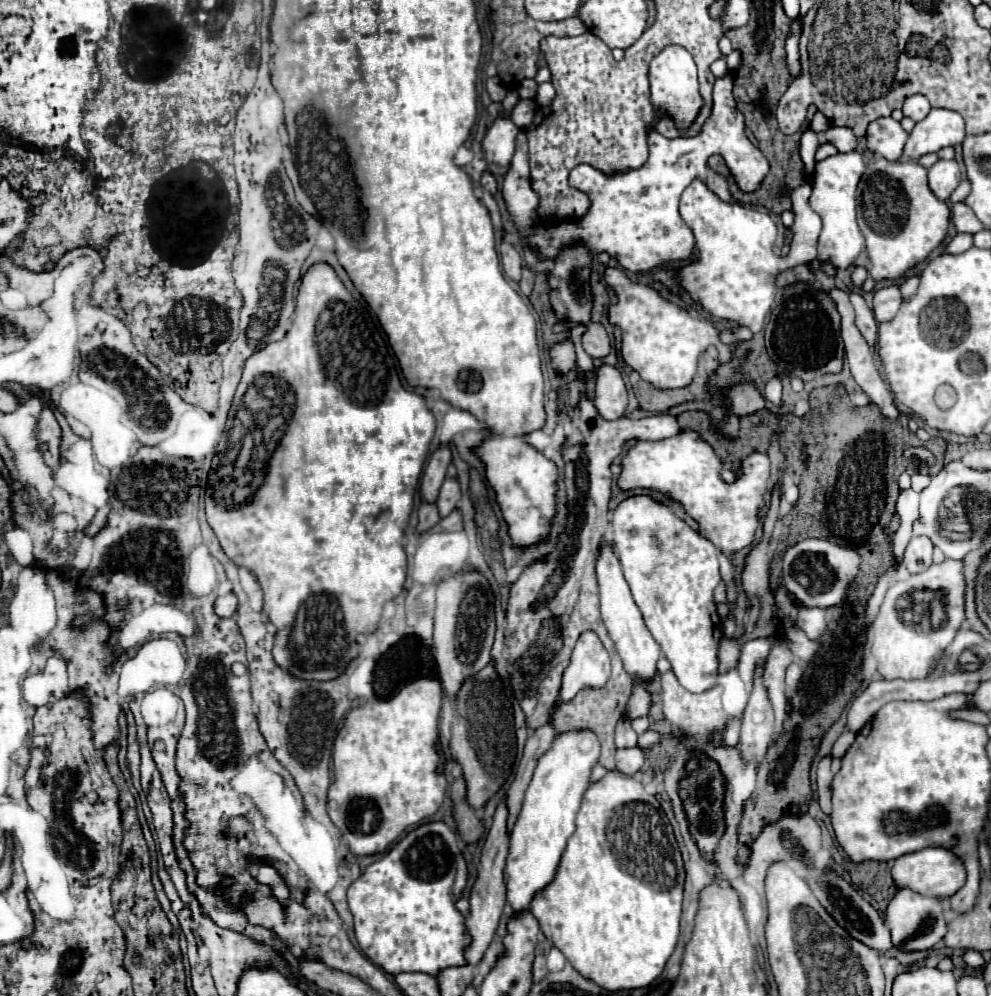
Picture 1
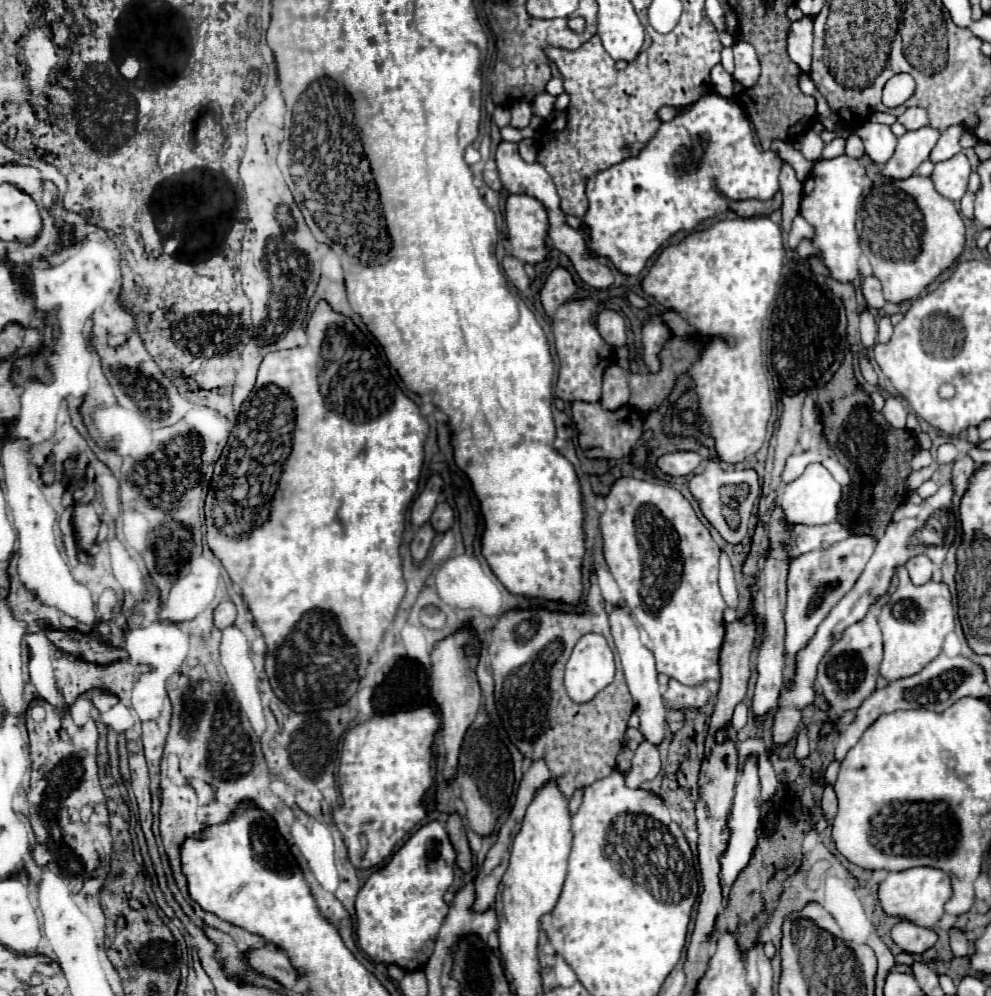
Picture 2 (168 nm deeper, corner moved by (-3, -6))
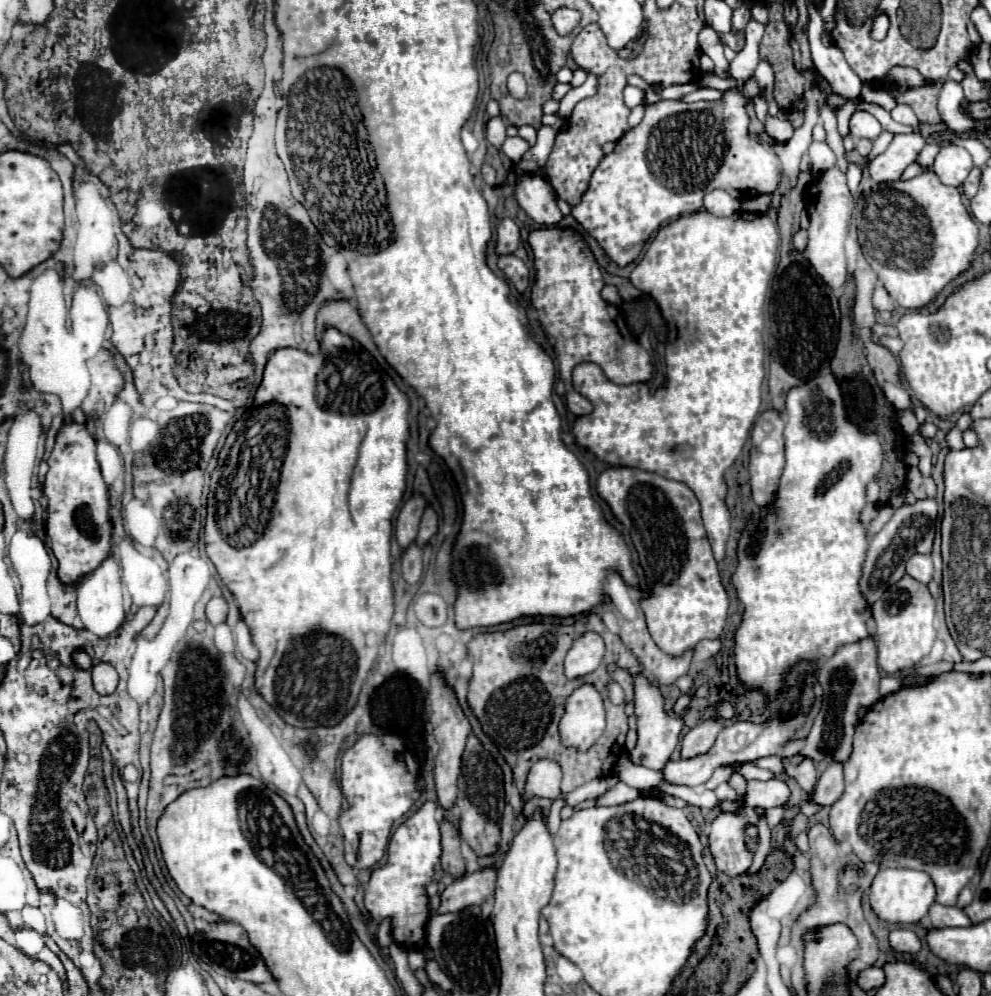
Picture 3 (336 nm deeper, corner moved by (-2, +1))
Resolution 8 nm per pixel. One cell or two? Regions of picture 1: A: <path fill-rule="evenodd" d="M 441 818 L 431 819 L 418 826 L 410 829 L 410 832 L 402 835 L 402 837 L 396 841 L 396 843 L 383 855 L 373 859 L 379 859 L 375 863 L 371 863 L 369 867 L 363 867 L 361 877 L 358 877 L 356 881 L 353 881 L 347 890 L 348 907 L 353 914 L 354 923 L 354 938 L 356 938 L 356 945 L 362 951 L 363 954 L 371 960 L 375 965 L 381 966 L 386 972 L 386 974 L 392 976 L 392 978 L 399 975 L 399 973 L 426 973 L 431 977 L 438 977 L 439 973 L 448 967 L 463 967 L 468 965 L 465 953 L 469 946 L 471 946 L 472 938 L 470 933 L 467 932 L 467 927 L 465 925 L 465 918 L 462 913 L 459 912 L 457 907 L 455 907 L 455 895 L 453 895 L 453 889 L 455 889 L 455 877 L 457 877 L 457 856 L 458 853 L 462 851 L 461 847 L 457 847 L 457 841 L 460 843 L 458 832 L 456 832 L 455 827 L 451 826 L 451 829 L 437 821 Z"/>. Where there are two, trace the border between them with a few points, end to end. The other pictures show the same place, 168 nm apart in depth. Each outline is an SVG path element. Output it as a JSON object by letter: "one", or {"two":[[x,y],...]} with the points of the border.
{"A":"one"}

